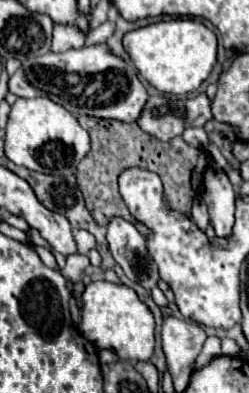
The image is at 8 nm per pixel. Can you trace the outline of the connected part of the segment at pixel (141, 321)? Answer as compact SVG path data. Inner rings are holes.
M97 280L85 286L81 294L79 332L99 350L113 350L119 360L129 360L133 364L149 360L155 346L155 320L149 308L137 298L135 290L105 280Z

